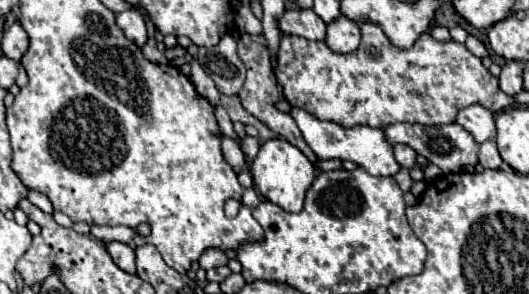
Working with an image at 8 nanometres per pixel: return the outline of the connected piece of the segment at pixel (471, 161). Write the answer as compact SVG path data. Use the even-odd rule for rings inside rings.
M396 123L386 129L386 139L396 145L404 143L410 145L418 155L426 157L430 163L438 165L444 173L458 173L464 165L476 165L478 163L478 149L480 145L476 139L458 123L438 125L438 127L426 127L426 125L410 125L410 123Z

